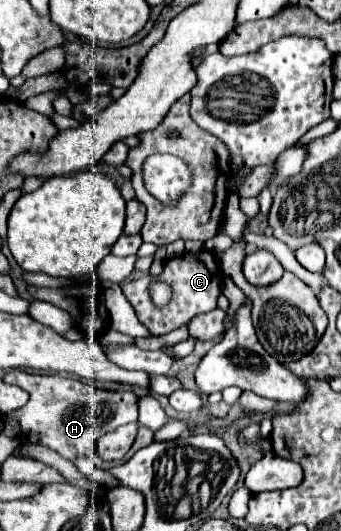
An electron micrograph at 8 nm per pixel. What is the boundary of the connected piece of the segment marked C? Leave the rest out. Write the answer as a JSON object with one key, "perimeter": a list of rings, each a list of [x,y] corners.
{"perimeter":[[[201,250],[197,254],[183,254],[183,256],[175,256],[175,258],[167,260],[165,268],[157,276],[157,280],[169,282],[173,286],[173,298],[171,298],[171,302],[165,308],[153,306],[153,302],[149,298],[149,292],[147,292],[147,286],[151,282],[149,274],[141,276],[139,280],[133,280],[133,282],[127,282],[127,284],[121,286],[125,298],[133,304],[139,322],[145,324],[151,330],[153,336],[167,334],[167,332],[187,324],[195,314],[211,312],[211,310],[217,308],[217,296],[221,294],[221,272],[219,272],[217,258],[211,252],[207,252],[207,250]]]}

